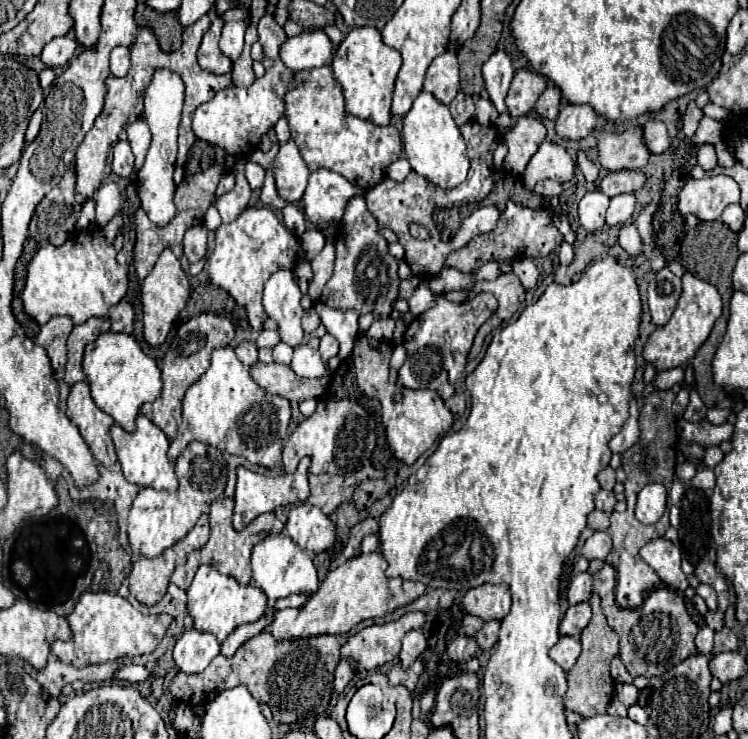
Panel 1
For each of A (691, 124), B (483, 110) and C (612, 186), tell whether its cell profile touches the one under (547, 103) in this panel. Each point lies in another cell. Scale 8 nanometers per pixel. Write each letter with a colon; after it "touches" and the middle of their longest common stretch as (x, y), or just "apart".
A: apart
B: apart
C: apart

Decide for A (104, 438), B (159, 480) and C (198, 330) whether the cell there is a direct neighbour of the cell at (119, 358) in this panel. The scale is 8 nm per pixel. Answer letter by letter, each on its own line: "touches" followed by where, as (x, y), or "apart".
A: touches (96, 404)
B: touches (124, 429)
C: touches (160, 392)

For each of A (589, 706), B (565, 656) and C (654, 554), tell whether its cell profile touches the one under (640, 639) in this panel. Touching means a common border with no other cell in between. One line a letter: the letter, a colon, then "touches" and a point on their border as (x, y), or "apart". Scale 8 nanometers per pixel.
A: touches (606, 621)
B: apart
C: touches (671, 588)

